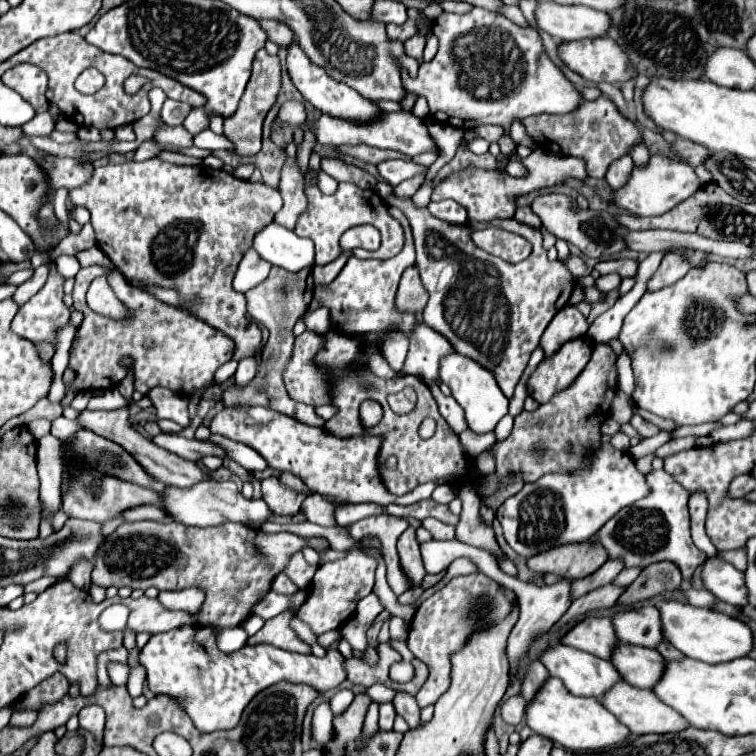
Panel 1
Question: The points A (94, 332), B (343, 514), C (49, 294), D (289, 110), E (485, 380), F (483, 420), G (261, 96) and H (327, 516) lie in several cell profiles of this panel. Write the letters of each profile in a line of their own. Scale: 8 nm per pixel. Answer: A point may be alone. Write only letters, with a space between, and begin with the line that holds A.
A
B
C
D
E F
G
H

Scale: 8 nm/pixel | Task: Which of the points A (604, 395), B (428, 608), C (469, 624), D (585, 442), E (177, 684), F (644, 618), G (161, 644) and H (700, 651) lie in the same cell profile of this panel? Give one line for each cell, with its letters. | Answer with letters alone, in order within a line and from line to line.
A D
B C
E G
F
H

